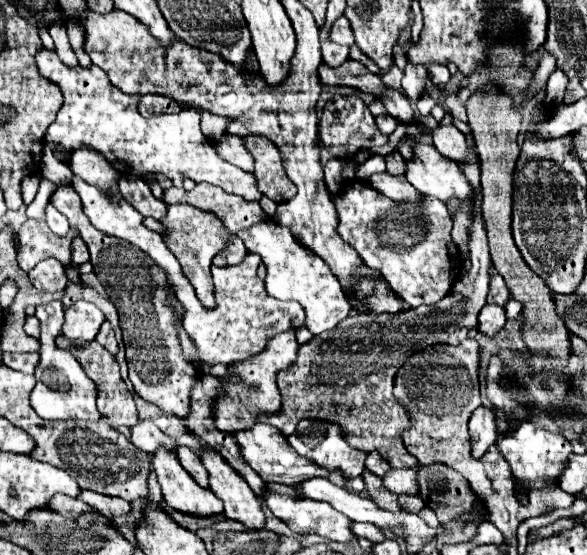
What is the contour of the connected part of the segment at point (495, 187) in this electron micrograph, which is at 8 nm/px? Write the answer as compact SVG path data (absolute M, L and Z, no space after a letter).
M482 86L478 92L474 92L468 98L466 104L468 110L468 126L474 134L474 142L476 142L476 152L480 156L480 170L482 170L482 216L486 222L486 230L488 230L488 244L490 244L490 256L494 262L494 268L502 274L504 282L508 284L508 290L512 290L512 298L518 300L522 304L522 316L524 316L524 326L522 326L522 338L526 342L526 346L532 350L532 354L542 356L542 358L564 358L568 360L570 356L570 332L564 326L564 322L558 318L554 302L552 302L552 292L548 290L548 286L540 280L540 276L536 276L528 264L524 262L524 258L520 256L520 250L516 248L514 240L512 240L512 176L516 170L516 160L520 156L520 148L516 144L516 134L520 132L520 114L514 112L510 108L510 98L504 94L496 94L494 86Z

